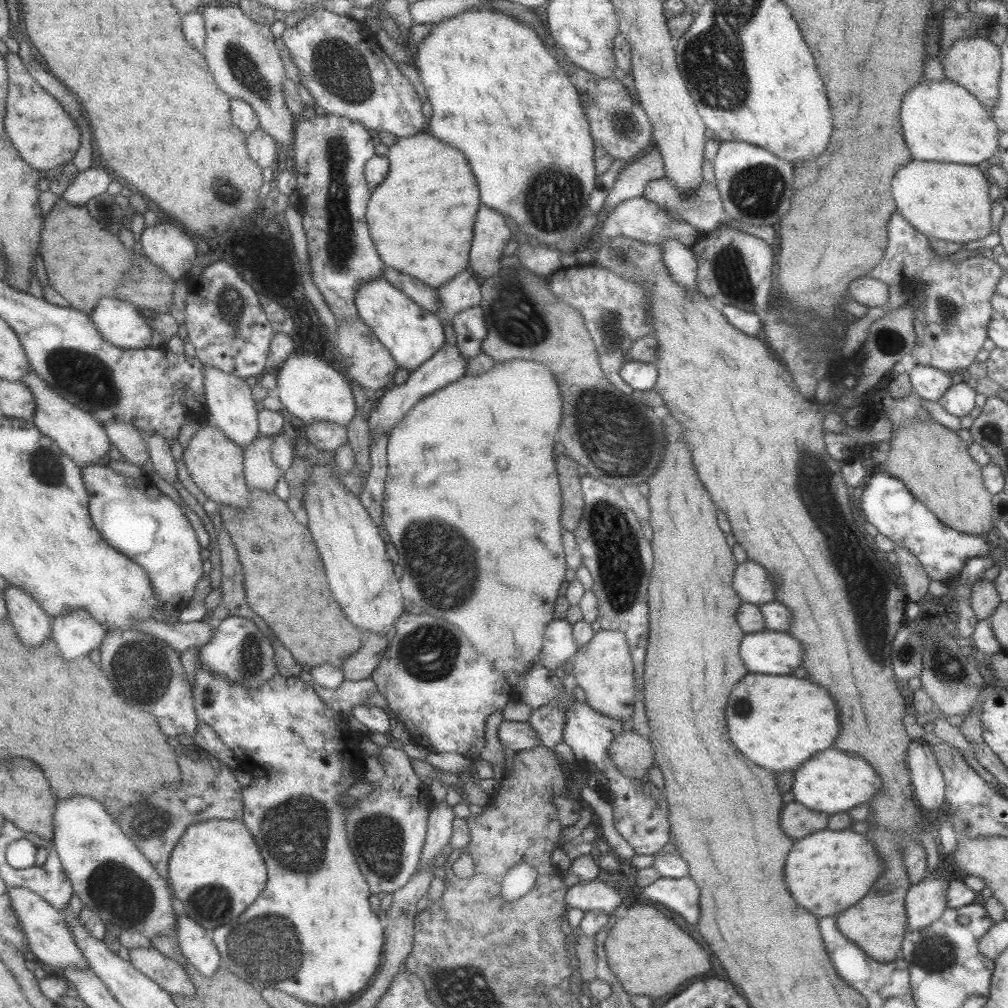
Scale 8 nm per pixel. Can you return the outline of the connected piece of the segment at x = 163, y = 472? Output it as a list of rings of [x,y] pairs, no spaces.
[[[151,431],[144,437],[148,455],[152,462],[154,472],[157,472],[163,480],[167,481],[173,486],[176,479],[175,463],[170,453],[170,444],[166,441],[159,431]]]

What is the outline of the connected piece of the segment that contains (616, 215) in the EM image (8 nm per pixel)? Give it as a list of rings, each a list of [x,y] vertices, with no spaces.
[[[642,198],[625,199],[621,203],[617,203],[603,218],[603,225],[599,234],[607,236],[608,239],[615,237],[625,237],[635,240],[643,244],[661,245],[667,238],[671,240],[679,240],[679,243],[691,247],[698,241],[699,233],[685,221],[675,221],[668,218],[665,211],[661,210],[657,204],[653,202],[643,201]]]

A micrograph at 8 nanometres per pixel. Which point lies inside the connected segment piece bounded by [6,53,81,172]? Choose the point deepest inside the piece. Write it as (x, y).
(45, 136)

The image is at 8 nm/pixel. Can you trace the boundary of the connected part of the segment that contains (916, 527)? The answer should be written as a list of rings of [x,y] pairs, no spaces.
[[[877,472],[877,474],[873,474],[869,478],[869,482],[864,486],[860,500],[865,521],[873,525],[879,534],[889,538],[894,545],[902,546],[911,552],[921,563],[930,580],[939,580],[942,583],[950,582],[952,576],[960,572],[968,559],[975,558],[975,556],[986,558],[990,552],[990,544],[985,540],[984,536],[956,532],[939,523],[938,518],[922,502],[919,502],[909,492],[908,488],[905,488],[902,480],[897,480],[897,478],[891,476],[888,472]]]

